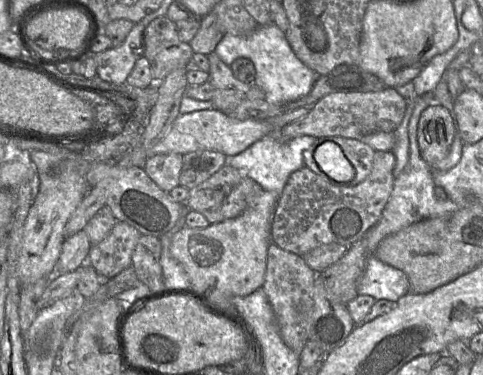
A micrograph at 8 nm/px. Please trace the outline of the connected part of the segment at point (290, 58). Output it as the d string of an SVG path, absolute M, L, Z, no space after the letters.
M273 22L259 25L248 36L224 35L215 52L228 66L240 57L250 59L256 71L254 83L264 91L265 100L272 106L284 106L307 95L320 76L296 56L287 40L286 32L282 32Z

